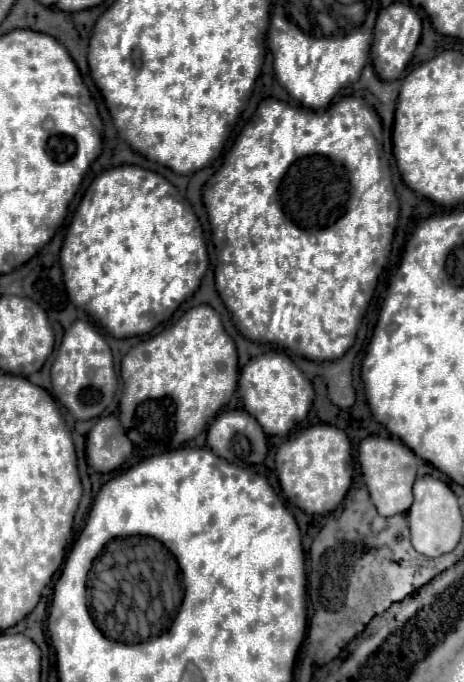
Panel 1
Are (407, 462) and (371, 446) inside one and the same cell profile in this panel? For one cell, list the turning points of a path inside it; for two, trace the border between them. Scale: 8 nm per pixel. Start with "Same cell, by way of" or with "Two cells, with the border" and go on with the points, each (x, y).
Same cell, by way of (391, 448)

